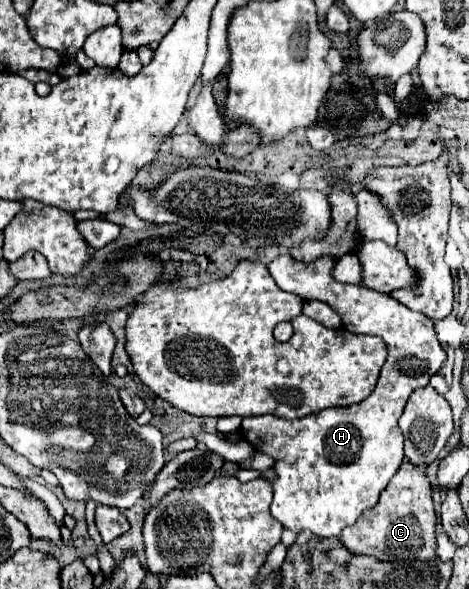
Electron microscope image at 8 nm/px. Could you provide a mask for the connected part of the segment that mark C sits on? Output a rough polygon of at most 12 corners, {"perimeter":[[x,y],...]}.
{"perimeter":[[403,462],[339,540],[379,560],[435,550],[427,474]]}

